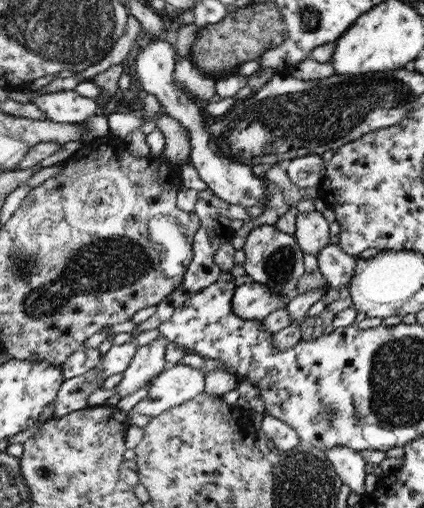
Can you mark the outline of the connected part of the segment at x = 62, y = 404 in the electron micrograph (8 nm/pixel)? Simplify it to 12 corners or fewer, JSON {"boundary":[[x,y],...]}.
{"boundary":[[101,365],[65,379],[55,399],[54,419],[89,407],[103,388]]}

